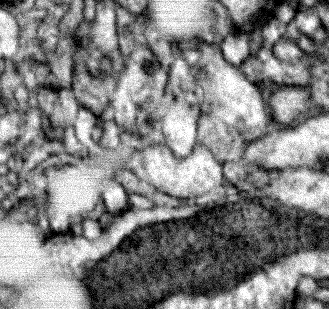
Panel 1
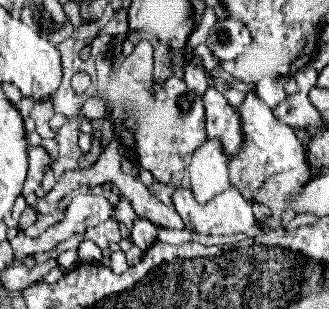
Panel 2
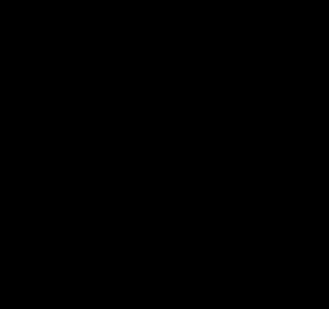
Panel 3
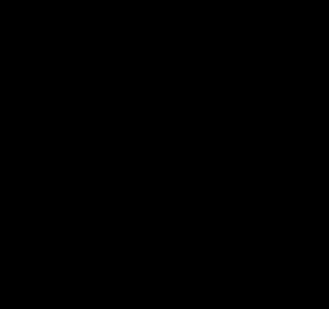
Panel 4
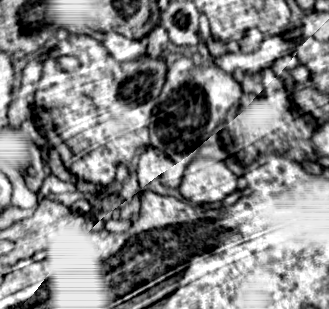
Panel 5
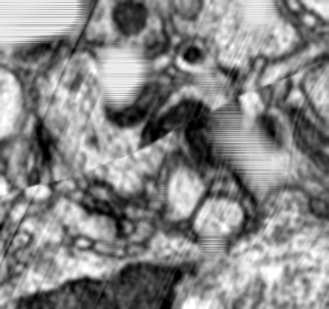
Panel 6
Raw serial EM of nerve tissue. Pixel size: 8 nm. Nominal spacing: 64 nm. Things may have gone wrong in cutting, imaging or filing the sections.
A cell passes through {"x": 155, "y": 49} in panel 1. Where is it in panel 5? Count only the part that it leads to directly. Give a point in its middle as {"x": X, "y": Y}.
{"x": 125, "y": 49}

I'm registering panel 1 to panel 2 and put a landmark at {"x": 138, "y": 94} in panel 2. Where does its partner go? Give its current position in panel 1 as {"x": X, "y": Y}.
{"x": 103, "y": 60}

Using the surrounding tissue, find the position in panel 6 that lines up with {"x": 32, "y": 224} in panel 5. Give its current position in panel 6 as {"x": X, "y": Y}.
{"x": 48, "y": 216}

